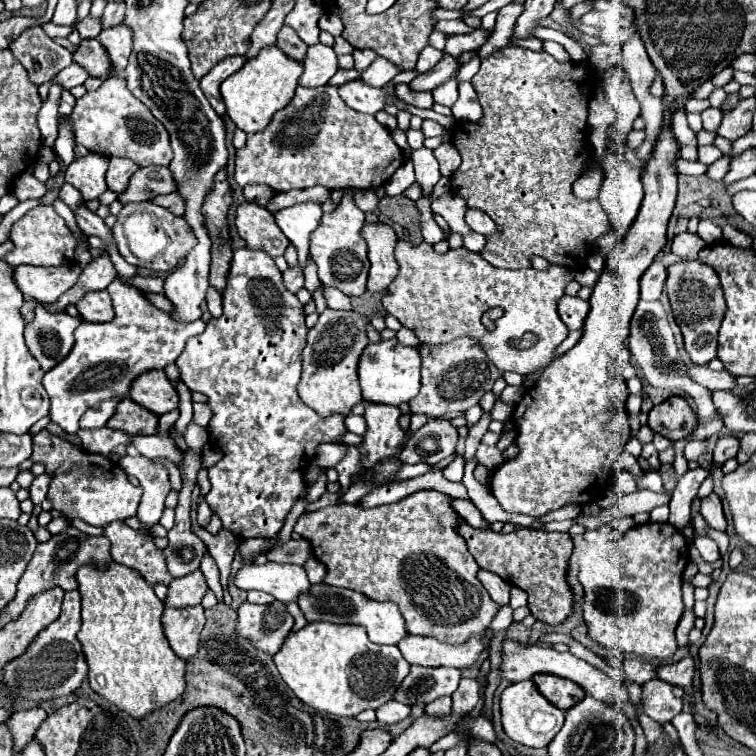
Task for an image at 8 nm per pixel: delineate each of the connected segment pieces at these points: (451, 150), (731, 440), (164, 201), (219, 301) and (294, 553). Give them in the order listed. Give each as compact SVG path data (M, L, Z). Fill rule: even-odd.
M445 143L445 145L437 147L435 149L435 157L439 161L439 169L441 169L443 177L453 175L453 171L461 165L461 155L459 155L459 151L451 143Z
M727 435L727 437L721 437L715 445L715 451L713 451L713 463L715 465L723 465L727 459L733 459L737 455L737 437L733 435Z
M175 191L169 193L169 195L157 195L157 197L151 199L151 203L169 209L169 211L171 211L173 215L177 215L177 217L181 217L183 211L185 211L185 201L183 201L183 199L179 197L179 193L175 193Z
M209 287L207 289L207 307L209 307L209 313L213 315L213 317L221 317L221 313L223 313L223 297L221 297L221 293L215 289L215 287Z
M291 539L285 545L267 551L267 559L277 561L277 563L303 565L309 557L311 557L311 545L307 539Z

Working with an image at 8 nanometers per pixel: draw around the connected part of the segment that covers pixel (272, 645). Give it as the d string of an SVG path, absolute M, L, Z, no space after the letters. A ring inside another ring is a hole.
M245 601L237 609L237 635L263 653L275 655L291 629L291 615L281 601L273 601L269 605L253 605Z

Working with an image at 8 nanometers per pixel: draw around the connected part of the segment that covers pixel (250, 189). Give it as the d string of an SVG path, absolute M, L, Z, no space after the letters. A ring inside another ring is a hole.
M245 185L243 193L245 193L247 201L255 201L259 205L265 205L275 195L275 191L267 185Z

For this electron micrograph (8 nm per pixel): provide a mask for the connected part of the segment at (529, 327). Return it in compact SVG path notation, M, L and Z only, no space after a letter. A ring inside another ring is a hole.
M409 239L397 243L395 257L399 263L399 275L387 287L381 303L389 315L397 317L403 327L417 335L419 345L443 345L457 337L471 337L477 339L501 373L515 371L527 375L533 369L545 367L553 359L555 347L569 333L557 315L557 301L565 295L569 283L567 269L561 265L551 263L545 271L533 267L501 269L489 265L481 253L465 247L437 253L431 243L413 243ZM491 307L505 309L495 333L489 333L481 323L481 315ZM525 331L535 333L539 341L523 351L511 347L509 341L521 337Z

